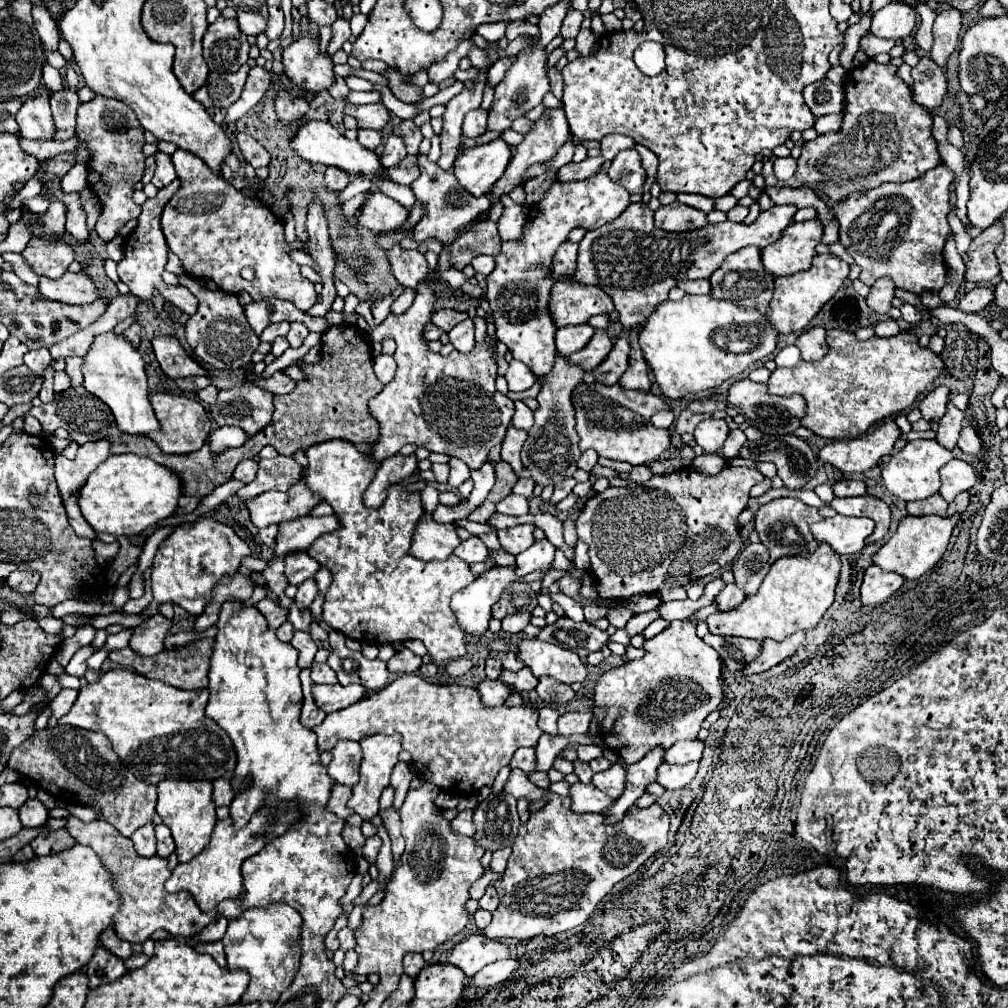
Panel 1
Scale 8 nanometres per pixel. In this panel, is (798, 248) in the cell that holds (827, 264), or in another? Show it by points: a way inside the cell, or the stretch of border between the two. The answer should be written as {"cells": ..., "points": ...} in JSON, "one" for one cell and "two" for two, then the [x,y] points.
{"cells":"two","points":[[774,278],[788,277],[789,275],[796,275],[797,273],[810,270],[812,260],[815,258],[816,254]]}

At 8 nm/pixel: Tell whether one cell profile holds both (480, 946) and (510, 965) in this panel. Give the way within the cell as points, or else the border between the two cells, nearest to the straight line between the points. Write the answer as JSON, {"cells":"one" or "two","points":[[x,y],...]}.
{"cells":"two","points":[[470,978],[473,978],[483,967],[489,965],[489,963],[494,963],[495,961],[508,959],[510,956]]}

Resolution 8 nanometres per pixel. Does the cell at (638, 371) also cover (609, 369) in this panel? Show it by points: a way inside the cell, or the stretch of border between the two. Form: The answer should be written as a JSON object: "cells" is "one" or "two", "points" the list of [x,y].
{"cells":"two","points":[[618,384],[621,375],[623,375],[623,373],[628,369],[628,360],[630,353],[630,330]]}

